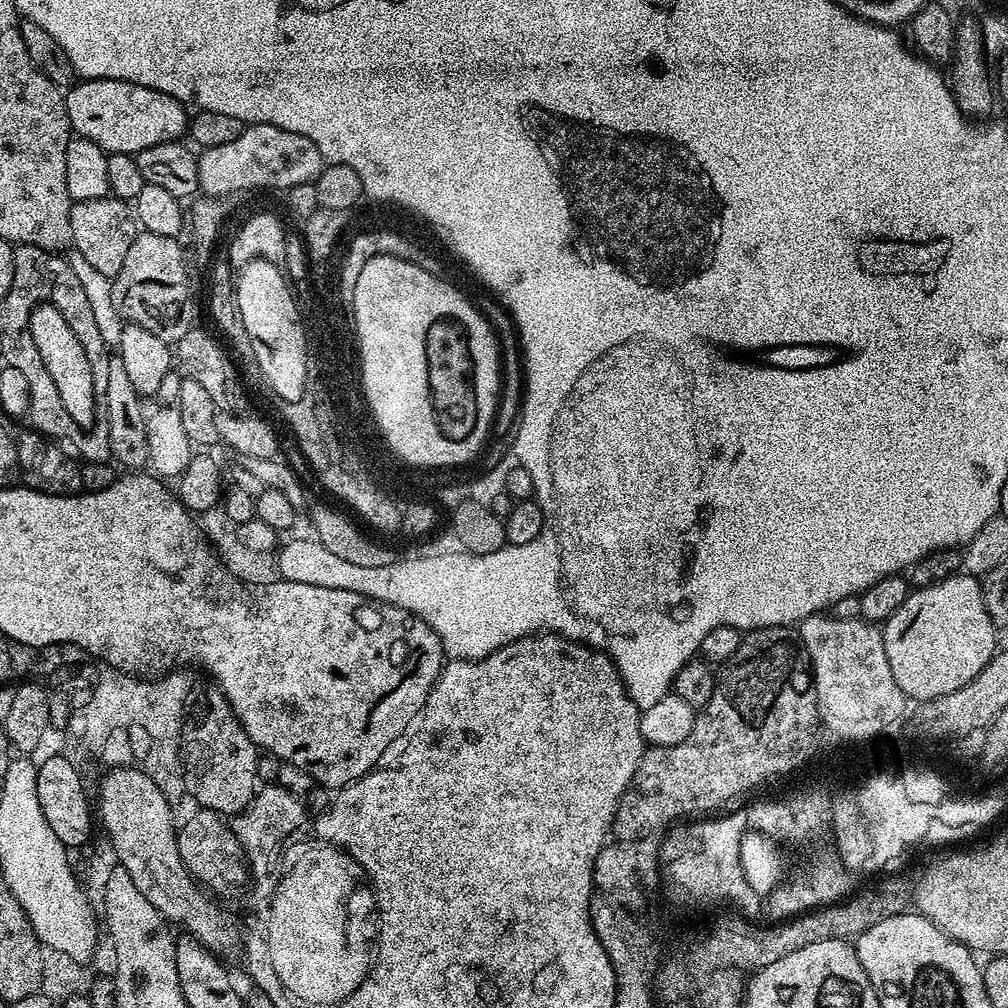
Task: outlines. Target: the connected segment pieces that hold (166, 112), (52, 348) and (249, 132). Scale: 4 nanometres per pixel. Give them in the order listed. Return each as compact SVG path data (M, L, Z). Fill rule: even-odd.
M81 79L67 89L64 105L73 133L79 139L94 142L109 154L135 154L146 150L146 146L180 140L183 132L185 135L190 128L190 112L185 105L170 98L170 94L134 82Z
M37 303L28 315L29 332L33 335L34 345L42 354L42 361L58 390L62 407L70 414L75 427L80 430L91 429L96 421L96 395L94 394L94 370L90 366L90 358L86 358L86 350L82 350L82 342L78 342L78 334L70 330L70 322L62 318L62 314L53 304Z
M249 124L234 142L225 142L223 146L203 149L198 156L199 191L205 197L226 197L232 191L247 193L250 188L281 188L287 190L299 183L313 183L322 174L326 162L322 154L318 154L318 146L310 142L310 138L302 138L302 134L290 134L290 130L282 130L269 124Z

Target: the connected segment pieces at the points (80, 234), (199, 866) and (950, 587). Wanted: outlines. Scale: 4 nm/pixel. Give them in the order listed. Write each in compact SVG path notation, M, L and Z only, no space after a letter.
M111 195L97 200L78 200L70 210L71 247L109 278L114 278L118 270L122 270L122 262L126 262L126 254L130 250L130 242L138 234L138 225L134 219L134 212L125 201L117 200Z
M202 808L196 815L177 831L180 860L187 870L203 887L211 893L232 896L241 892L241 886L247 885L250 869L246 850L241 846L239 835L228 828L229 824L219 813Z
M957 574L934 586L909 591L906 602L902 602L890 619L884 621L882 631L894 682L902 686L904 695L912 702L927 702L954 694L954 690L974 679L998 651L996 631L986 610L981 581L967 574Z

